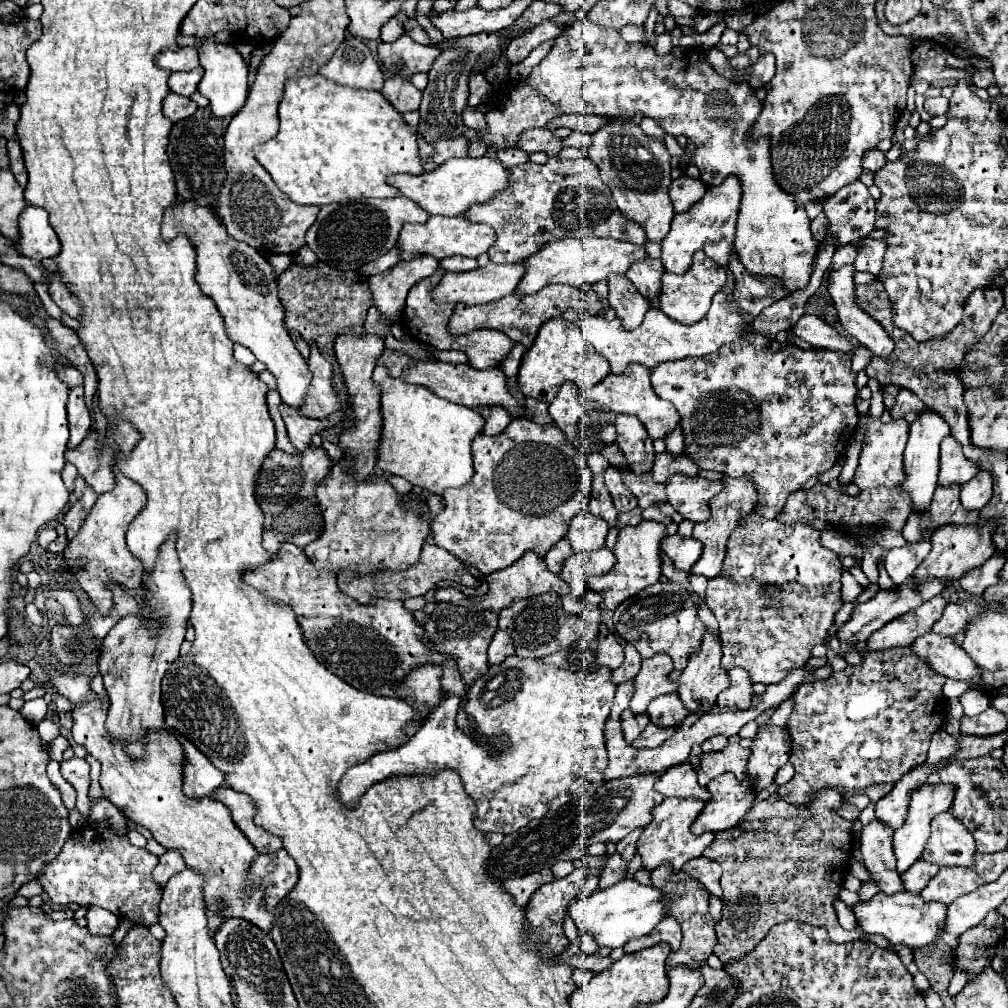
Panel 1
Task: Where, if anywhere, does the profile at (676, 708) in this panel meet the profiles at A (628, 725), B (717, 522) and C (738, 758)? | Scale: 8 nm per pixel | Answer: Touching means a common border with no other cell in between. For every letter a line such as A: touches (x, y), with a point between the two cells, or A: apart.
A: touches (648, 716)
B: apart
C: apart

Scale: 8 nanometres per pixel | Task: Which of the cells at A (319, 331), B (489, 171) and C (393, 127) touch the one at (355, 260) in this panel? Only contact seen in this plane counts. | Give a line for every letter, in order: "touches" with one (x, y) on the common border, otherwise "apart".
A: touches (335, 268)
B: touches (415, 203)
C: touches (359, 199)

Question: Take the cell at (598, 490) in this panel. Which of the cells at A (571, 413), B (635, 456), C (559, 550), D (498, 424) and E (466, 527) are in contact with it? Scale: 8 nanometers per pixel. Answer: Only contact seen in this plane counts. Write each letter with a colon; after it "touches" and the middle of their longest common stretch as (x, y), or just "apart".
A: apart
B: apart
C: apart
D: apart
E: touches (590, 492)

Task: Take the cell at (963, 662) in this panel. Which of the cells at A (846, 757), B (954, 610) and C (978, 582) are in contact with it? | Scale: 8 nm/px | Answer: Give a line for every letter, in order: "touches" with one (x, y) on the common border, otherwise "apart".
A: touches (926, 663)
B: touches (942, 633)
C: apart

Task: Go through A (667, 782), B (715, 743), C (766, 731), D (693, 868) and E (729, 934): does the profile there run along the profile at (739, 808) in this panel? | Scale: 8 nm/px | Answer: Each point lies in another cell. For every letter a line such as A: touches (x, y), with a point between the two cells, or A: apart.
A: touches (708, 792)
B: apart
C: touches (755, 782)
D: apart
E: touches (737, 824)

